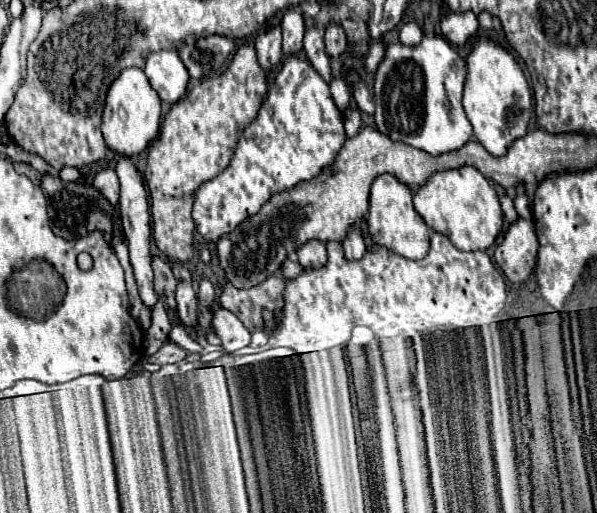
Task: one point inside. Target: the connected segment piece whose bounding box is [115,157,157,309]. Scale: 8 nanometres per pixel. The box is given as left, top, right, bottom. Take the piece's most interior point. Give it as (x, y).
(133, 206)

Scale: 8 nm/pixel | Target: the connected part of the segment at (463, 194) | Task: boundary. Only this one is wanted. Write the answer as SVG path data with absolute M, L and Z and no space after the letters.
M457 167L433 173L413 195L413 205L429 229L447 235L461 251L485 251L495 243L503 227L503 211L497 191L475 167Z

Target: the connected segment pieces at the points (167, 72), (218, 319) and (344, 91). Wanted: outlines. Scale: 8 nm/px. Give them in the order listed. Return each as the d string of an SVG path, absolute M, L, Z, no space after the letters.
M175 49L151 53L145 65L145 75L163 101L174 104L185 95L189 73Z
M221 309L221 313L213 313L213 329L221 339L223 355L239 351L249 345L249 331L247 327L239 321L237 315L233 315L227 309Z
M339 77L339 79L333 79L329 85L331 85L331 95L333 95L337 109L345 111L349 105L349 99L351 99L349 97L349 83L343 77Z

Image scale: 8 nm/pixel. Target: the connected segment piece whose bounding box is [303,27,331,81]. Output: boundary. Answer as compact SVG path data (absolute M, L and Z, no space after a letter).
M311 27L305 33L305 41L303 41L303 49L307 53L307 59L311 61L311 65L315 67L315 71L323 77L323 79L331 79L331 69L329 69L329 57L325 53L325 43L323 43L323 31L317 27Z

